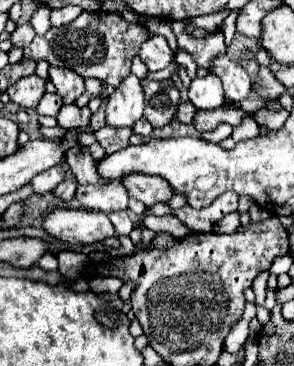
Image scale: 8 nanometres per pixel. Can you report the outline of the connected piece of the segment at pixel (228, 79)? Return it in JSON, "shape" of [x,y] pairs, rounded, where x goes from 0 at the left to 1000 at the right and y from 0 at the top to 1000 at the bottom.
{"shape":[[[769,148],[735,153],[714,175],[721,197],[762,224],[762,246],[769,246],[769,268],[782,279],[810,279],[823,268],[837,268],[857,246],[850,230],[850,208],[844,197],[823,186],[816,169],[782,164]]]}

